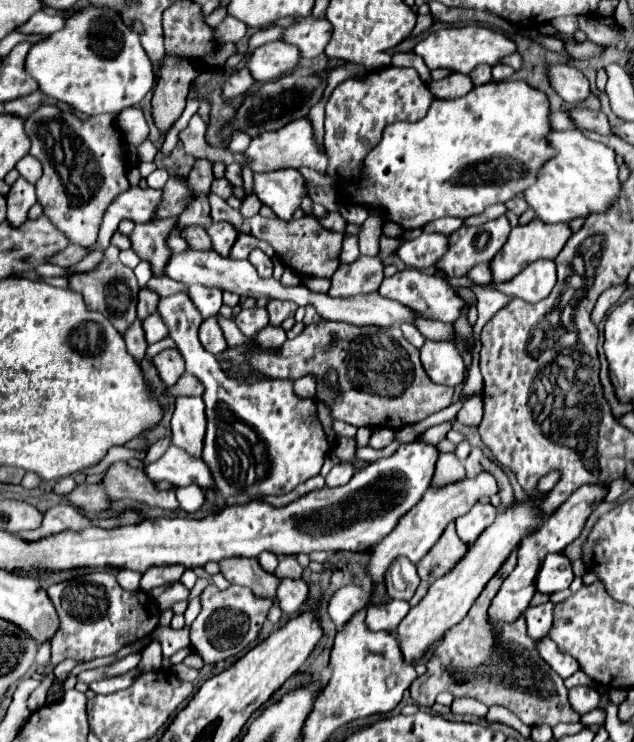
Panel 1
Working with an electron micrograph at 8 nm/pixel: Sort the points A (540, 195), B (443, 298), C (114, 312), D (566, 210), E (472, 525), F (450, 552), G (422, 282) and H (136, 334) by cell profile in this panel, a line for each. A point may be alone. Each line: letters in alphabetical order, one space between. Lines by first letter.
A D
B G
C
E
F
H

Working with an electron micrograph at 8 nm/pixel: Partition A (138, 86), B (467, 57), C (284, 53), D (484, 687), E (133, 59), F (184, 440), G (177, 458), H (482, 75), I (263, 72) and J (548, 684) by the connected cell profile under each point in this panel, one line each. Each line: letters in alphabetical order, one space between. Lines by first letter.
A E
B
C I
D J
F
G
H

